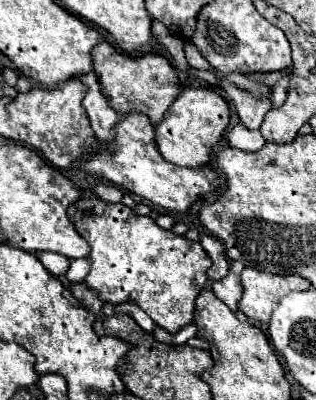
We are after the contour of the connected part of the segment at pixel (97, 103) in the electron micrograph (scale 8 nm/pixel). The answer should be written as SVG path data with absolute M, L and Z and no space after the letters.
M94 72L82 74L82 76L78 76L78 80L88 86L88 92L86 92L82 104L88 112L90 124L92 124L98 140L110 140L110 132L114 132L112 128L118 122L118 114L108 106L108 100L104 98L104 94L100 90L100 84L98 84L98 78Z

